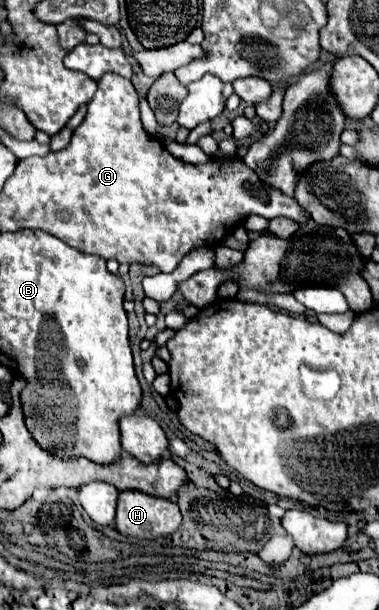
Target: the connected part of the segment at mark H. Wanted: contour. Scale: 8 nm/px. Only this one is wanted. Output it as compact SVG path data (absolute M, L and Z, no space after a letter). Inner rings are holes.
M123 490L117 502L115 528L125 536L157 538L173 534L181 512L173 498L159 498L139 490Z

